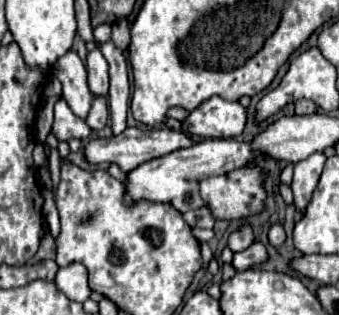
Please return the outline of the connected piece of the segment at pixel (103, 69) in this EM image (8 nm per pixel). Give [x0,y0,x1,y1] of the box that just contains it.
[86,48,108,96]

